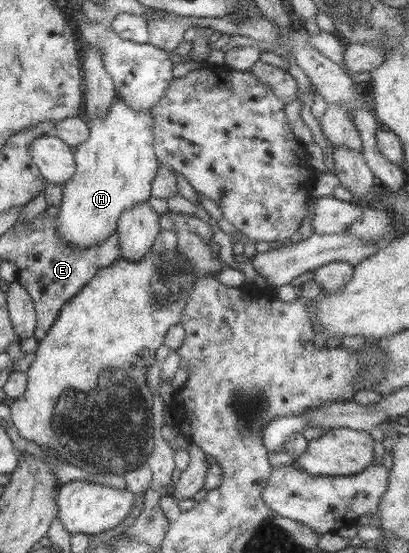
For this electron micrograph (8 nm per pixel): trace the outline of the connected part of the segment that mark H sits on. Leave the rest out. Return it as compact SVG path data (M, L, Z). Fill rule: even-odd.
M119 95L108 106L102 117L91 117L90 130L85 142L79 143L74 152L76 170L63 188L62 204L57 214L57 232L65 242L74 247L88 247L103 243L116 233L119 218L125 209L135 208L152 196L151 184L161 164L154 154L153 117L149 111L133 110Z

